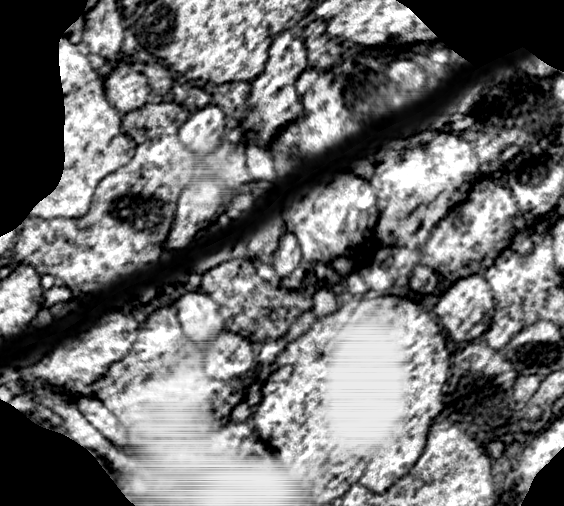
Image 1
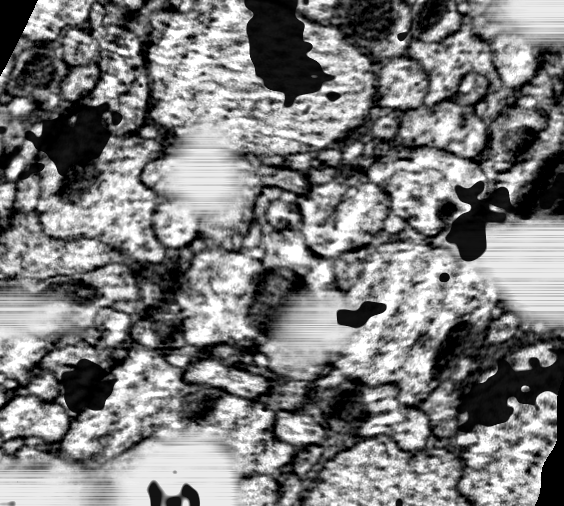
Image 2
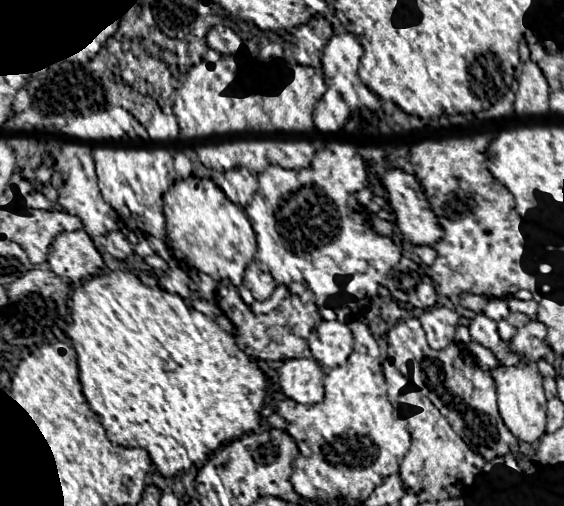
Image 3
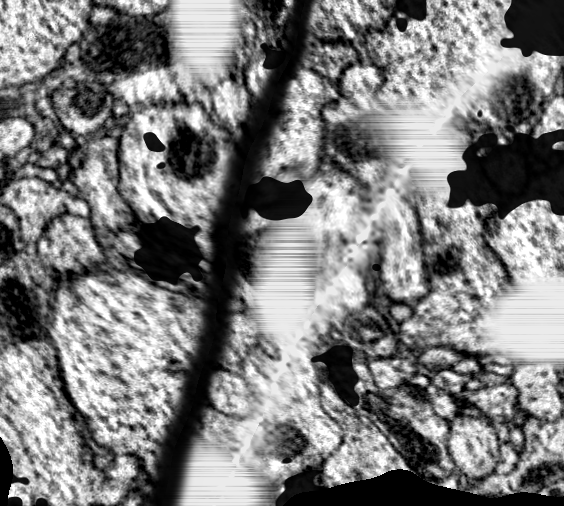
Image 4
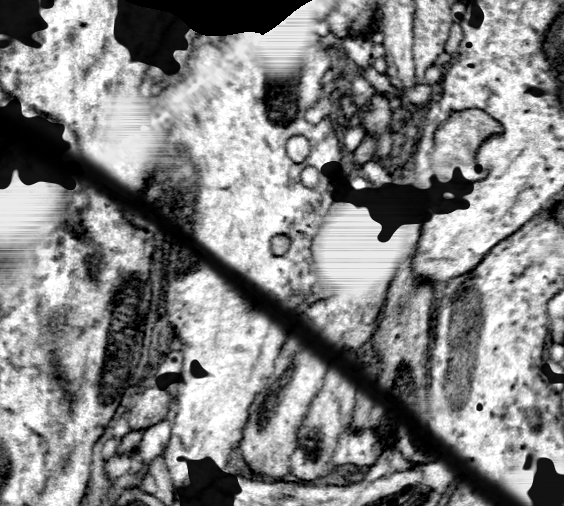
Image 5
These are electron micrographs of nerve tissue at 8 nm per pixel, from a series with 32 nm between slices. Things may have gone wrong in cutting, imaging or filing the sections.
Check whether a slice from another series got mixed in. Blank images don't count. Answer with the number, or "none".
5

